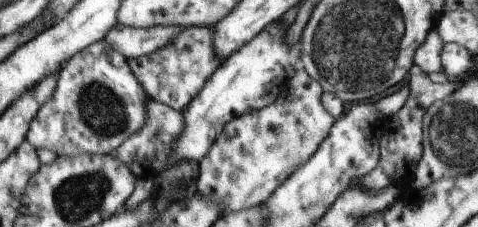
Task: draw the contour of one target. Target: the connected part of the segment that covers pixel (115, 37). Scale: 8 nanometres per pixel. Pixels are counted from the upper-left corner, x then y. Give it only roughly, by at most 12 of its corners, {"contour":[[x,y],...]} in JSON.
{"contour":[[116,24],[105,39],[130,62],[168,45],[180,25]]}

